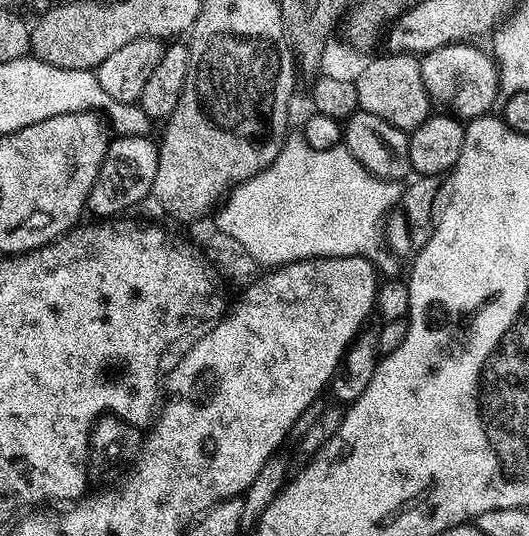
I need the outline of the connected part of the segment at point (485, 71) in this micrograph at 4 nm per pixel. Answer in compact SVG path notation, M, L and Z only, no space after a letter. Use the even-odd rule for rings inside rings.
M457 42L436 48L420 58L420 76L424 76L424 88L431 103L459 120L482 118L496 106L498 67L494 58L478 46L481 45Z

